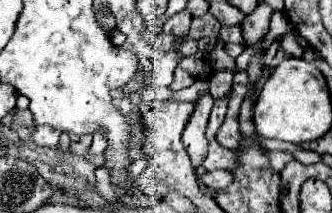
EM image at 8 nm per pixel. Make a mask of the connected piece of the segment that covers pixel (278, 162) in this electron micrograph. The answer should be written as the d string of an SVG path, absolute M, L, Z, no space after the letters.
M268 152L268 156L272 162L272 168L276 168L278 172L282 172L286 168L286 164L294 158L290 152Z

